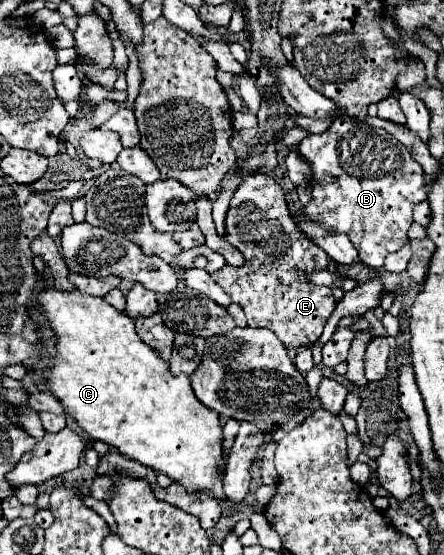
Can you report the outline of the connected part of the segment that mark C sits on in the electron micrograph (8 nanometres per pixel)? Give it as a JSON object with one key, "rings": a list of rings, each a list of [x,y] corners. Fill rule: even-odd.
{"rings":[[[47,288],[45,292],[39,294],[37,304],[41,306],[43,314],[47,316],[47,322],[53,328],[55,338],[57,338],[57,342],[55,342],[57,356],[53,360],[53,368],[49,368],[45,372],[47,388],[61,402],[65,414],[69,414],[81,426],[81,430],[87,432],[93,440],[109,442],[109,446],[119,448],[119,452],[123,456],[127,456],[131,460],[137,460],[137,462],[141,462],[141,464],[145,464],[145,466],[149,466],[149,468],[153,468],[153,470],[157,470],[161,474],[167,474],[175,482],[181,482],[181,486],[185,486],[189,490],[189,494],[193,494],[193,492],[213,492],[213,494],[217,494],[217,498],[227,500],[225,496],[221,496],[221,472],[219,472],[219,464],[223,460],[223,448],[221,448],[221,432],[223,432],[223,428],[221,428],[221,422],[219,422],[217,414],[213,414],[211,410],[205,410],[205,406],[201,406],[201,402],[197,402],[197,398],[193,398],[193,388],[189,386],[189,376],[173,376],[173,374],[169,374],[169,364],[163,362],[157,356],[157,352],[153,352],[149,346],[145,346],[145,342],[141,342],[141,338],[135,332],[133,320],[125,312],[119,312],[113,306],[109,306],[103,298],[85,296],[79,290],[63,292],[63,290],[57,290],[57,288]]]}

